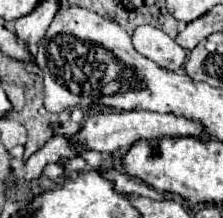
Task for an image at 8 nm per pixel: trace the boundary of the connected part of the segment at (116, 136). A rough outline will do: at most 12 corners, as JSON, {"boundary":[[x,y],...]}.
{"boundary":[[153,111],[89,117],[75,141],[101,153],[199,137],[197,121]]}

